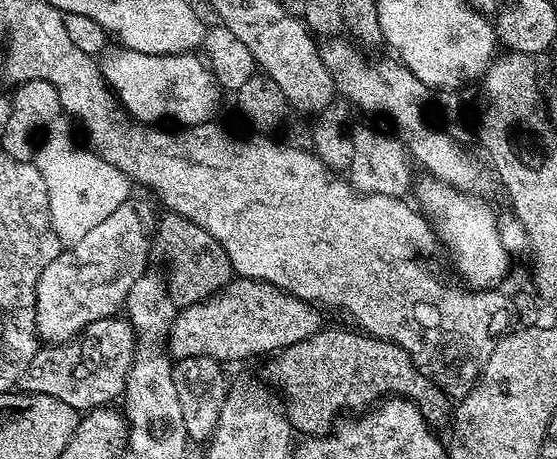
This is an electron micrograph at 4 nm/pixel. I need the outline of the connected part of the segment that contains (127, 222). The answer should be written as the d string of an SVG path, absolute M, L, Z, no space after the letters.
M130 196L128 200L118 206L117 210L114 210L109 217L104 218L102 222L98 222L98 225L94 226L93 229L89 231L81 239L81 241L69 245L66 249L63 249L58 258L54 262L50 262L50 265L46 266L46 270L42 272L42 277L39 279L38 286L36 287L36 312L35 312L35 322L37 335L47 343L50 344L62 344L68 340L71 340L76 335L79 335L81 330L88 325L92 325L96 321L100 321L102 318L110 317L112 315L117 315L121 308L125 305L128 292L132 288L135 280L139 278L140 275L147 271L148 265L148 248L150 252L150 241L152 238L152 223L151 218L152 210L148 203L140 196Z

